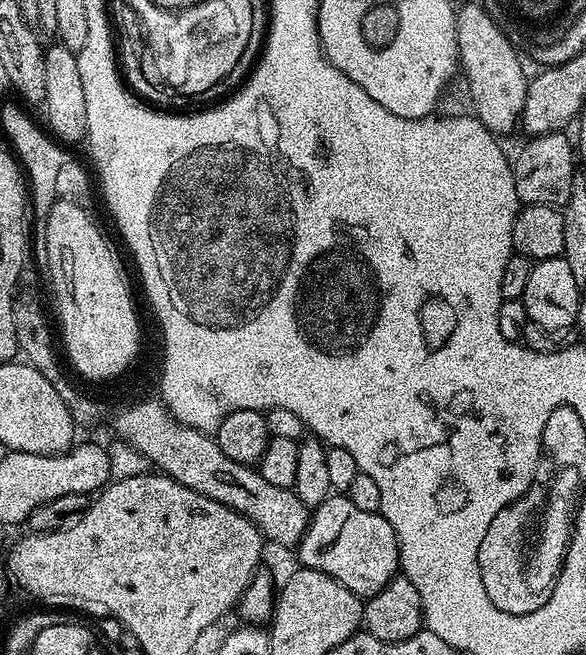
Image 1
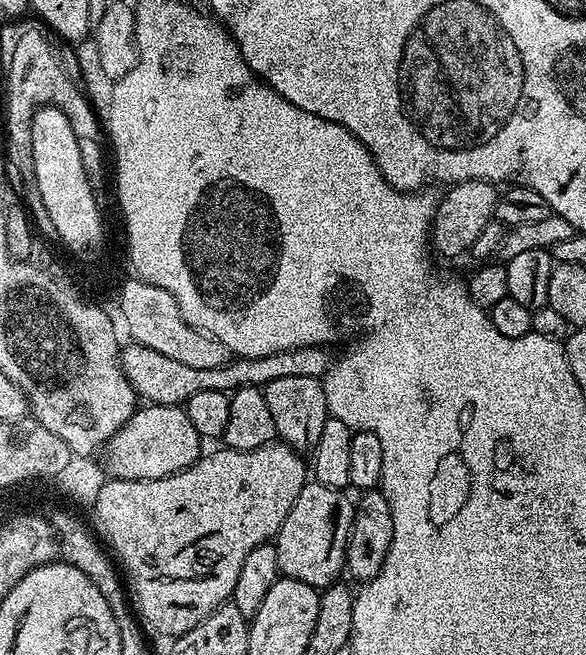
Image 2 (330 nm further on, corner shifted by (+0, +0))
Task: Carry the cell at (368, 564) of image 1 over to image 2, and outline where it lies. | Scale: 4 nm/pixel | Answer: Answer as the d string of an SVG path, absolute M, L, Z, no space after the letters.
M305 483L302 494L298 494L294 506L290 506L290 514L286 514L286 522L282 522L274 538L281 577L306 582L317 590L328 588L341 579L354 511L353 497L348 494L339 488Z

